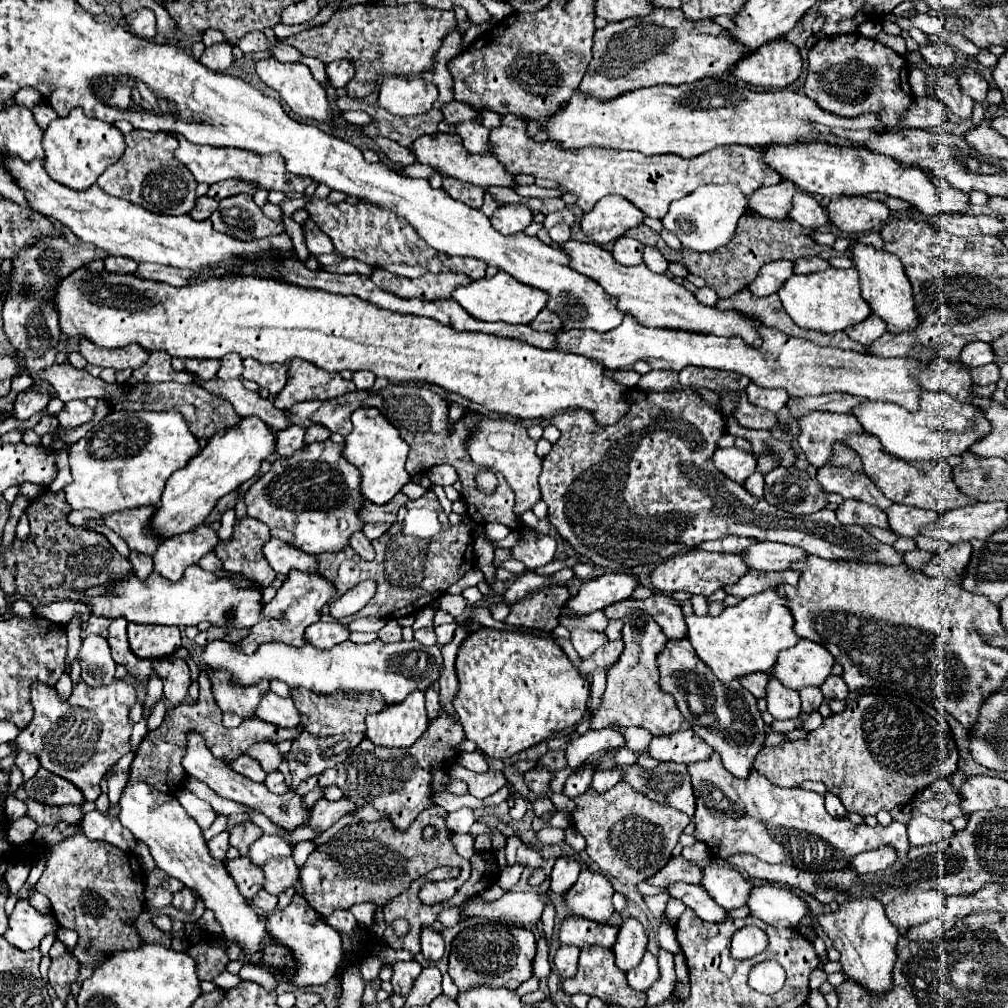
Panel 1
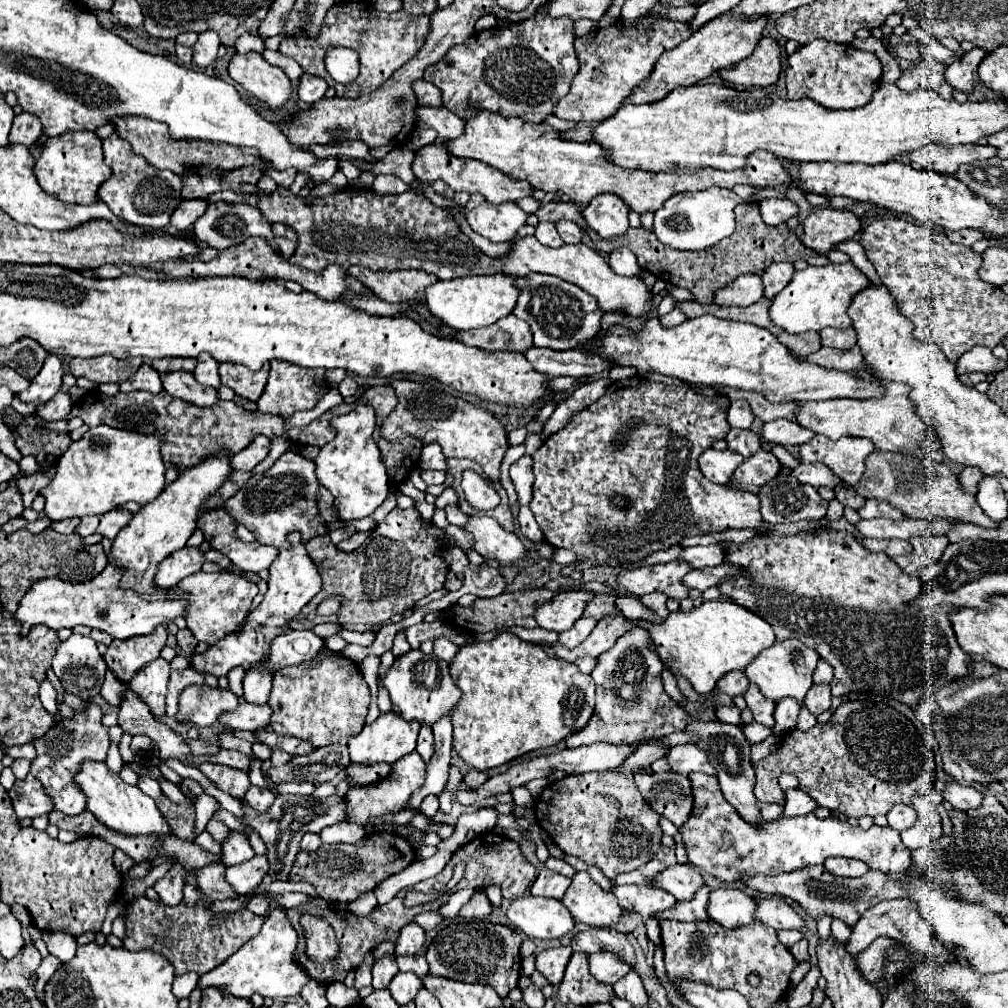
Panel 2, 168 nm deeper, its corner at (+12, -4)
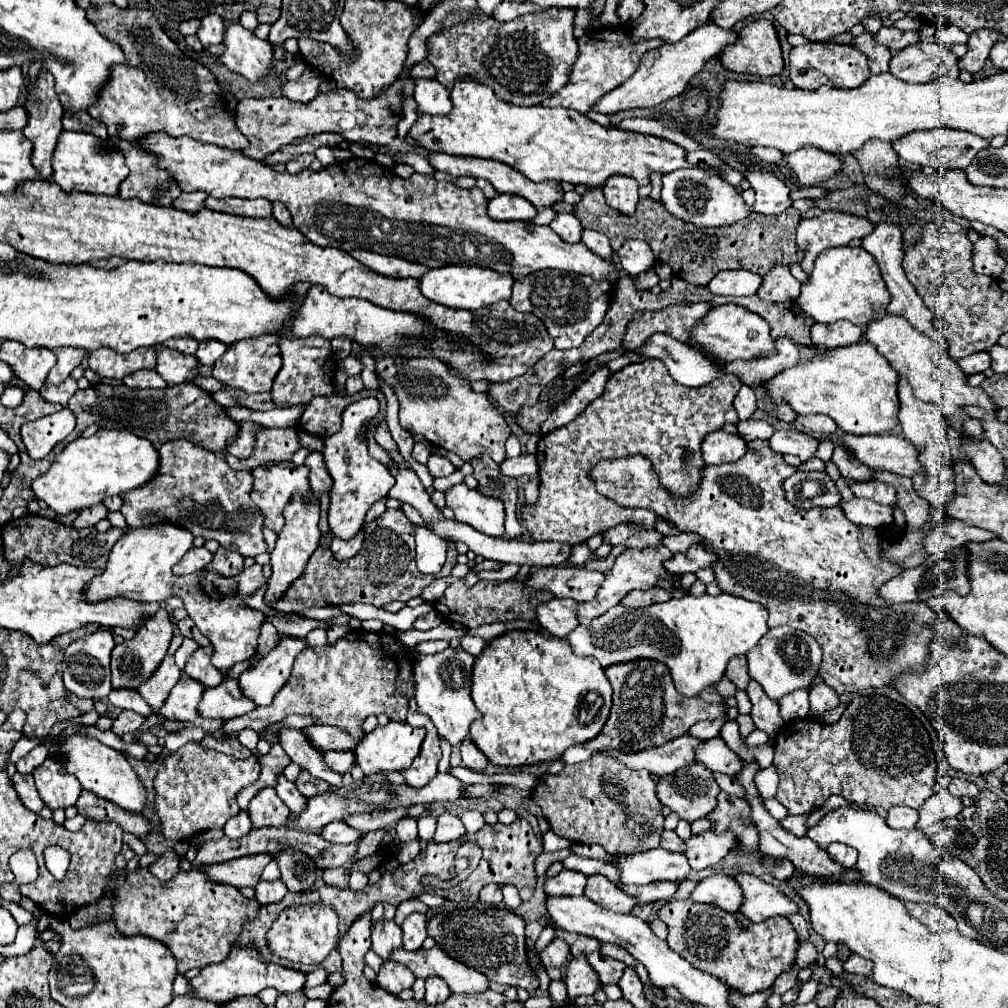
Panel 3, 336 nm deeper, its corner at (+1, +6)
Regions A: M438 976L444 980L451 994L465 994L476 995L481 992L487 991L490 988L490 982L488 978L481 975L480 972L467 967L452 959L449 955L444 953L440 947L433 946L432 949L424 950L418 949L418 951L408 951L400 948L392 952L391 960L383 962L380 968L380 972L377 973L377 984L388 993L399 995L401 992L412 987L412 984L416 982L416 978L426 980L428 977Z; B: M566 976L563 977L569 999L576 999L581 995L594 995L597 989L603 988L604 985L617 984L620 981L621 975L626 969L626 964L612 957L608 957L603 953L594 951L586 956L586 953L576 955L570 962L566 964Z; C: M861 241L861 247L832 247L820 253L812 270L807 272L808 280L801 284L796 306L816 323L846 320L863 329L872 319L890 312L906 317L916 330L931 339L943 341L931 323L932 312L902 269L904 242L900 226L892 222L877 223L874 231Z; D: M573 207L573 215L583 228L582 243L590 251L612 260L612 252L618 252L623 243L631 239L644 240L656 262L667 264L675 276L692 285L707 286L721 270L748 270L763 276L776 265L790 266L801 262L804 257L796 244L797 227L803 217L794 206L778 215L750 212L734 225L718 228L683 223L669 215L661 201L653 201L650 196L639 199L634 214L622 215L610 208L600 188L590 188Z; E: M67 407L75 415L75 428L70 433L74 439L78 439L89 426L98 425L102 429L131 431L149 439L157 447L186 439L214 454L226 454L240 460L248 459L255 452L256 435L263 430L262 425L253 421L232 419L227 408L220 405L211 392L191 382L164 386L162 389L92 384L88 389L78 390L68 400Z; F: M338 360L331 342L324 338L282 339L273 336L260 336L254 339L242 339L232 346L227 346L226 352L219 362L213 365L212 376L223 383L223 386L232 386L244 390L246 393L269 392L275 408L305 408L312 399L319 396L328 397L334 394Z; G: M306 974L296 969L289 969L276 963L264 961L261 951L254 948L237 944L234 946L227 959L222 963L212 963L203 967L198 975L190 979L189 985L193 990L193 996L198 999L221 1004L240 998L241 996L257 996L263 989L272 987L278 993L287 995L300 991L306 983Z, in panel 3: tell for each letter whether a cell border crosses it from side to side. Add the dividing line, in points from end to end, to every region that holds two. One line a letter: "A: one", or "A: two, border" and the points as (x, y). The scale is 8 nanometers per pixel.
A: two, border (391, 960), (402, 962), (416, 977)
B: two, border (587, 956), (589, 965), (603, 985)
C: two, border (861, 245), (877, 264), (885, 283), (890, 297), (886, 307), (887, 311)
D: two, border (583, 228), (587, 227), (598, 230), (608, 240), (613, 250)
E: two, border (241, 422), (238, 436), (227, 447), (226, 453)
F: two, border (278, 341), (277, 347), (281, 366), (273, 378), (269, 392)
G: one

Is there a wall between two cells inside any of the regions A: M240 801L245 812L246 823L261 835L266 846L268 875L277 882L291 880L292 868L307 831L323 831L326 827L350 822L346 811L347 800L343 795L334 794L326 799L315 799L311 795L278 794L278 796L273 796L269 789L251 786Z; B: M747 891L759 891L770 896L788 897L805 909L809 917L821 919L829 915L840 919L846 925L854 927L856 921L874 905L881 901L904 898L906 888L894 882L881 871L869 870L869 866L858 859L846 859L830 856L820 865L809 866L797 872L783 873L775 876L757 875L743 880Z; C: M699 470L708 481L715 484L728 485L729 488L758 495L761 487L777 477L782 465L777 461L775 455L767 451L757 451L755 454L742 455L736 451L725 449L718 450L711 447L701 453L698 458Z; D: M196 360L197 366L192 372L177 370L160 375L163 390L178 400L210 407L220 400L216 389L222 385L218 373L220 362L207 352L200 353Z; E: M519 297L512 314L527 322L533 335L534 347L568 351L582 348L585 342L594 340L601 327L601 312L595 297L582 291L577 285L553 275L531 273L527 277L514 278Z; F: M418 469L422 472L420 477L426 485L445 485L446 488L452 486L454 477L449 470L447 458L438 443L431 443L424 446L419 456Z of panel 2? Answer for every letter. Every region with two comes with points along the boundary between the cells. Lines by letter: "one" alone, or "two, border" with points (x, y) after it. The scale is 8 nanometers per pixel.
A: two, border (276, 796), (264, 812), (258, 812), (246, 804), (242, 805)
B: two, border (823, 864), (827, 871), (837, 876), (855, 877), (869, 871)
C: two, border (745, 456), (734, 469), (726, 484)
D: two, border (192, 371), (192, 375), (198, 381), (215, 388)
E: one
F: two, border (421, 470), (437, 469), (443, 471), (445, 477), (441, 483)

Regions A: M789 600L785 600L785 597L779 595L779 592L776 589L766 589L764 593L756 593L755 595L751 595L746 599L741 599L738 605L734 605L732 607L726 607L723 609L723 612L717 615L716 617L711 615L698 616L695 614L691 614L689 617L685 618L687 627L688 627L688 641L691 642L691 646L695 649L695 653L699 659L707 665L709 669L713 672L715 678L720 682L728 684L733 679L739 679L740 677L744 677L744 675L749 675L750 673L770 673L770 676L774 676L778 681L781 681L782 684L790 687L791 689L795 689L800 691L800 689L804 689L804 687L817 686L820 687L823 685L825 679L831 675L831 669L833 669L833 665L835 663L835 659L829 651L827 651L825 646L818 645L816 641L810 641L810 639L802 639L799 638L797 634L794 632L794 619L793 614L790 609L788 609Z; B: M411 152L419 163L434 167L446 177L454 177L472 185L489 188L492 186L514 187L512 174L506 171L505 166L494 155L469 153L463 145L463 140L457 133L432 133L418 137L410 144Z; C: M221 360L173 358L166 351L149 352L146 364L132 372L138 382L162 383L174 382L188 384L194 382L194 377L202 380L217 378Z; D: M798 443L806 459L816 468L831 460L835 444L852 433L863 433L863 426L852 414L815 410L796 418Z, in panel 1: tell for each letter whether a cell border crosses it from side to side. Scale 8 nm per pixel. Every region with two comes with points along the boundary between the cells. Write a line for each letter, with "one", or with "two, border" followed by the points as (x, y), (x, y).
A: two, border (800, 638), (794, 645), (785, 648), (777, 655), (770, 674)
B: one
C: two, border (174, 358), (171, 363), (177, 370), (190, 372), (194, 376)
D: one

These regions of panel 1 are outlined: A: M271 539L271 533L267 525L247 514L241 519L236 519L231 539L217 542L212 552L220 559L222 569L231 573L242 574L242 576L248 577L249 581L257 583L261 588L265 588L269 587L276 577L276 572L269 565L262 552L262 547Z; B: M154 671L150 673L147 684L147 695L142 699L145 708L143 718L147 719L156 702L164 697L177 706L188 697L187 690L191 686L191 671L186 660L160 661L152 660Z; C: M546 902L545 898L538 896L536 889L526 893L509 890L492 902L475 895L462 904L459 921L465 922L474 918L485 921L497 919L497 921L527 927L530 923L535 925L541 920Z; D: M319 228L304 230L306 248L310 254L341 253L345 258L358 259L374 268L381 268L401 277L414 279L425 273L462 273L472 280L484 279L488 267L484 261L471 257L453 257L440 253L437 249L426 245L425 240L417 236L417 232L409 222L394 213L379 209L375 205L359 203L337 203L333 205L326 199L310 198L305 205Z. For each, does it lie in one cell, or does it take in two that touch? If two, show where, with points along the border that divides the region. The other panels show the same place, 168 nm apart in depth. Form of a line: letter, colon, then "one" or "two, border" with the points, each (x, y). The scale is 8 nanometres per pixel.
A: one
B: two, border (154, 670), (162, 681), (164, 696)
C: one
D: two, border (318, 229), (332, 241), (334, 250)

